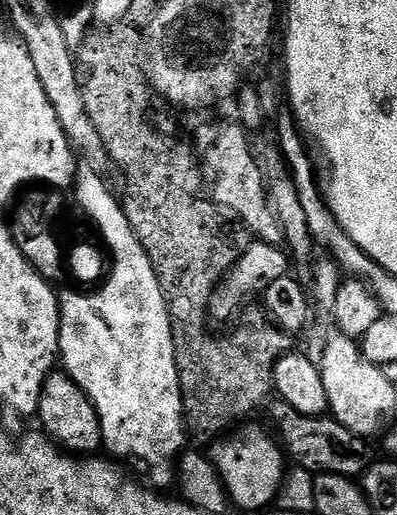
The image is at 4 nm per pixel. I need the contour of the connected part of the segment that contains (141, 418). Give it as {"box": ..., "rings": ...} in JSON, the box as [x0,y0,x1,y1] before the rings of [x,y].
{"box":[59,167,187,486],"rings":[[[87,167],[81,173],[80,197],[89,213],[100,222],[105,237],[113,246],[114,252],[117,252],[113,259],[117,267],[111,271],[111,280],[106,285],[100,286],[96,291],[89,291],[86,297],[69,293],[60,298],[59,361],[70,379],[89,396],[99,415],[104,452],[109,452],[110,454],[106,454],[110,458],[126,457],[127,460],[142,465],[149,472],[150,486],[172,486],[175,481],[175,462],[186,448],[187,430],[171,319],[165,296],[159,287],[159,279],[151,267],[151,259],[147,259],[147,251],[143,251],[122,202],[113,198],[112,191],[105,186],[100,175],[93,167]]]}

